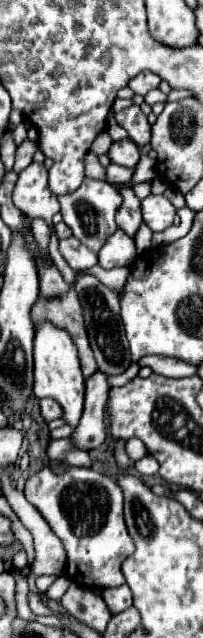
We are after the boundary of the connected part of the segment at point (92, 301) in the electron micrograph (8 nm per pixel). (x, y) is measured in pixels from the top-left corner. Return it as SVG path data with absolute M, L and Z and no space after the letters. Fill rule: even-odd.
M79 273L75 277L73 289L79 293L85 323L87 323L87 333L89 333L89 343L95 353L95 361L99 365L99 371L107 375L119 375L131 365L131 353L127 353L127 337L123 333L123 321L119 317L119 295L105 287L97 277L89 273Z

